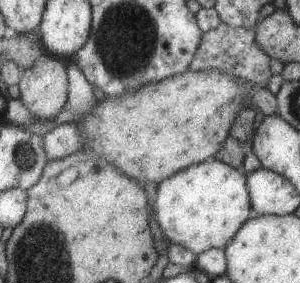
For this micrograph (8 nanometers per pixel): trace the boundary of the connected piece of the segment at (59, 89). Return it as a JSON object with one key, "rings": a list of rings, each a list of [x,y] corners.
{"rings":[[[45,54],[42,64],[22,71],[19,92],[25,108],[37,118],[55,119],[70,102],[67,66],[54,55]]]}

